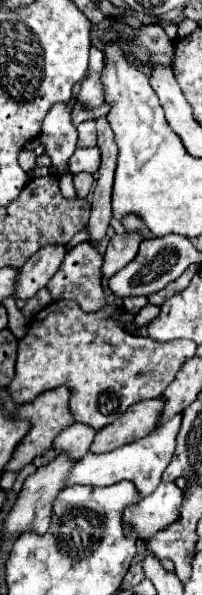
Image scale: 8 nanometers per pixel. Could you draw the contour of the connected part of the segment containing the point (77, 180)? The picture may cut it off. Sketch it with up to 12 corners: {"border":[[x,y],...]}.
{"border":[[87,172],[73,174],[77,198],[87,198],[93,176]]}

